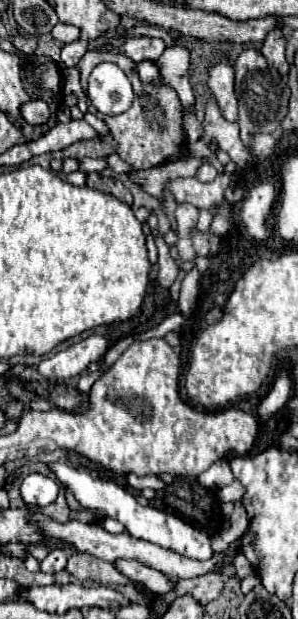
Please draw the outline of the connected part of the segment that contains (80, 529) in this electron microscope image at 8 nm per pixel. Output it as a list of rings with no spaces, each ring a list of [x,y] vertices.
[[[34,513],[32,515],[32,521],[36,521],[46,535],[50,537],[58,537],[58,539],[64,539],[68,543],[74,543],[74,547],[78,549],[78,553],[90,553],[94,557],[100,557],[104,561],[116,561],[116,559],[134,559],[146,567],[152,567],[156,571],[162,571],[164,575],[172,575],[172,577],[178,577],[178,579],[184,579],[184,577],[198,577],[198,575],[206,575],[206,573],[212,573],[220,563],[222,563],[222,557],[234,557],[236,551],[238,551],[238,545],[250,545],[250,541],[254,541],[254,533],[250,531],[244,531],[242,537],[238,537],[234,543],[228,545],[226,551],[222,553],[214,553],[210,557],[210,561],[194,561],[194,559],[188,559],[188,557],[182,557],[180,553],[174,553],[172,549],[164,549],[160,545],[154,545],[150,541],[144,541],[144,539],[134,539],[130,537],[128,533],[120,533],[120,535],[112,535],[108,533],[104,527],[96,525],[96,523],[80,523],[80,521],[68,521],[68,523],[56,523],[52,521],[50,517],[42,515],[42,513]]]

